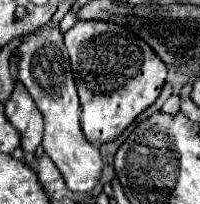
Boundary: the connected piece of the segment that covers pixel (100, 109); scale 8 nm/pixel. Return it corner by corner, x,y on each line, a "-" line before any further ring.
78,21
64,35
64,45
68,49
72,75
80,95
80,125
92,145
100,147
114,141
158,99
166,79
166,65
128,29
104,21

